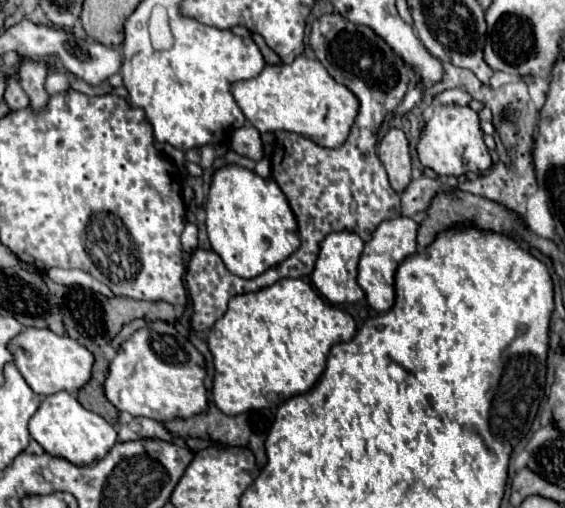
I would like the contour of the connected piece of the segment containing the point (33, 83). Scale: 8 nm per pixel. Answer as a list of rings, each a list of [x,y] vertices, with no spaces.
[[[22,58],[22,62],[20,62],[18,82],[20,82],[22,90],[26,92],[26,96],[30,98],[30,108],[34,114],[44,110],[48,106],[48,100],[50,100],[50,94],[44,88],[48,72],[50,72],[50,66],[44,60]]]

